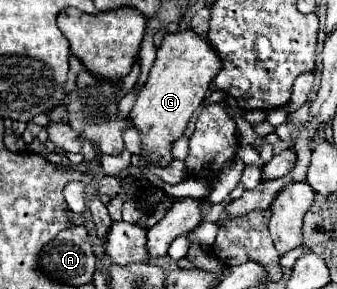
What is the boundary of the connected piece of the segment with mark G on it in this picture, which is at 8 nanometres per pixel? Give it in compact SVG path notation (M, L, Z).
M190 29L164 37L164 43L156 53L148 83L138 93L128 117L130 123L140 131L142 155L148 163L156 167L168 167L174 161L172 145L184 135L192 113L204 101L208 85L216 77L218 69L220 57L214 53L214 49L210 49L206 37L198 37Z

